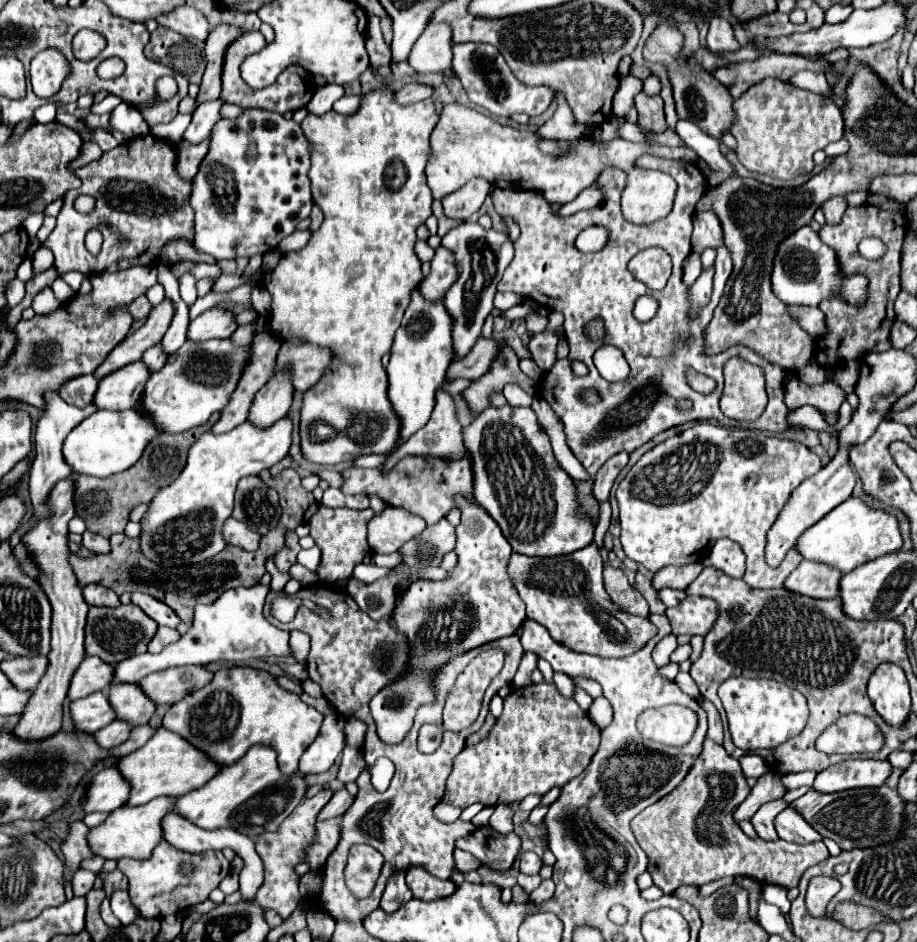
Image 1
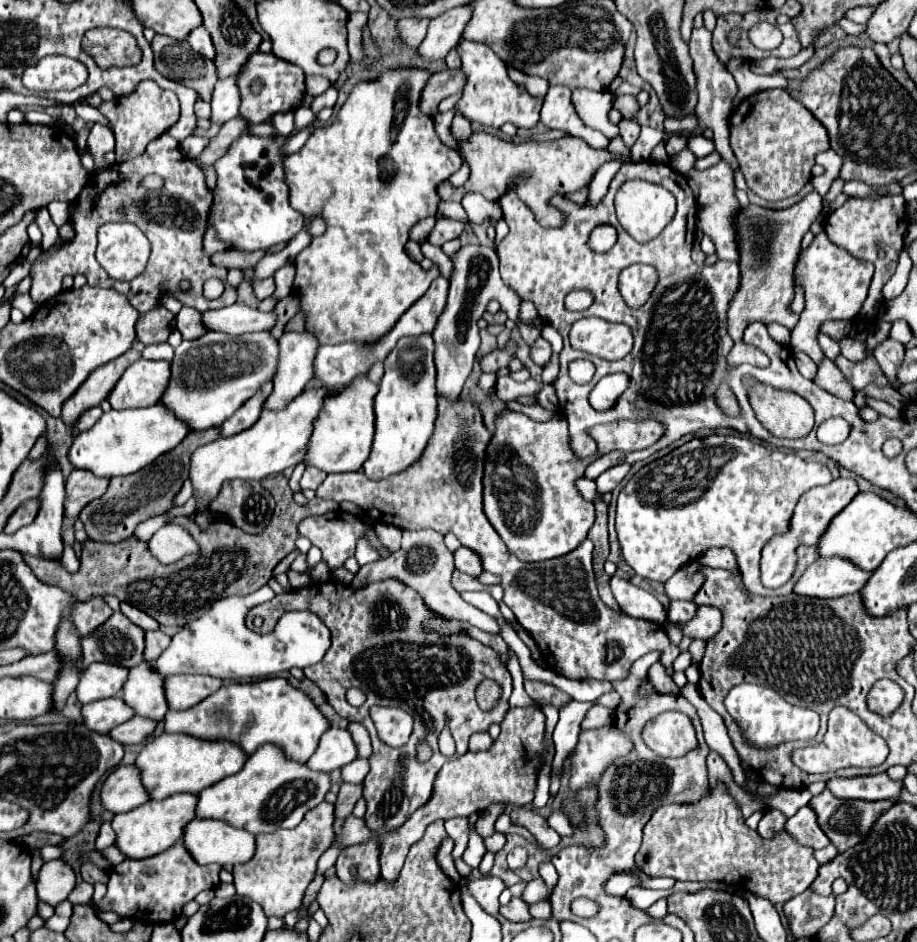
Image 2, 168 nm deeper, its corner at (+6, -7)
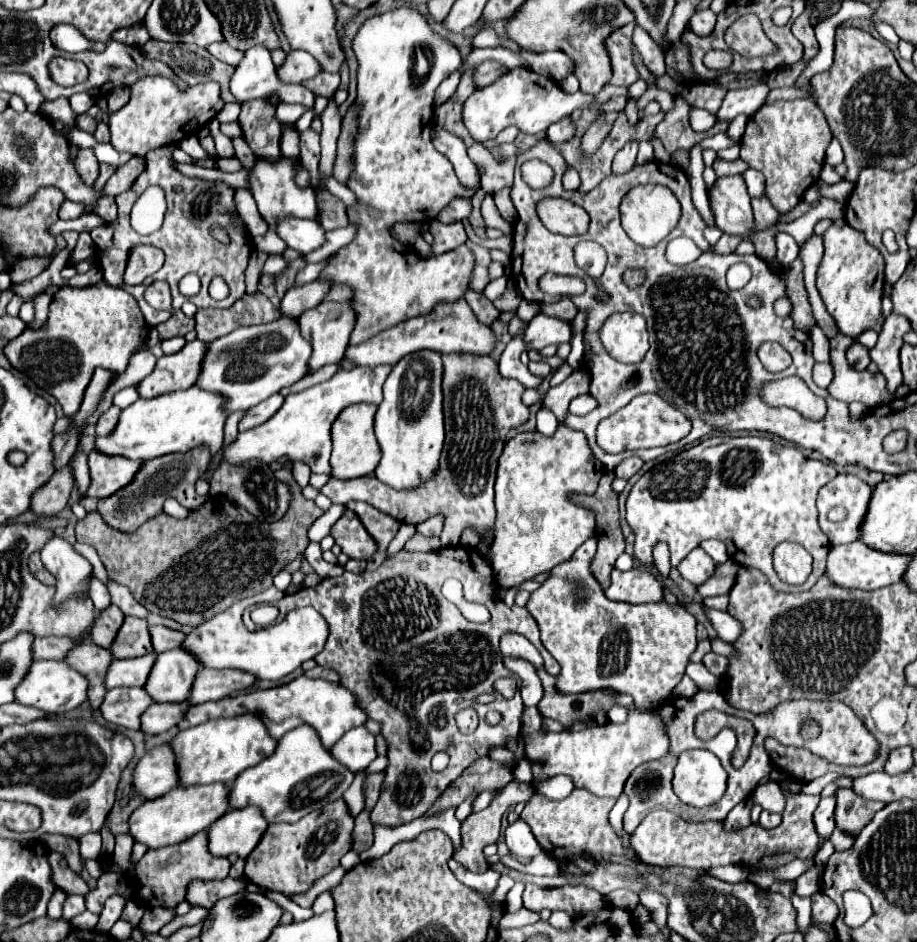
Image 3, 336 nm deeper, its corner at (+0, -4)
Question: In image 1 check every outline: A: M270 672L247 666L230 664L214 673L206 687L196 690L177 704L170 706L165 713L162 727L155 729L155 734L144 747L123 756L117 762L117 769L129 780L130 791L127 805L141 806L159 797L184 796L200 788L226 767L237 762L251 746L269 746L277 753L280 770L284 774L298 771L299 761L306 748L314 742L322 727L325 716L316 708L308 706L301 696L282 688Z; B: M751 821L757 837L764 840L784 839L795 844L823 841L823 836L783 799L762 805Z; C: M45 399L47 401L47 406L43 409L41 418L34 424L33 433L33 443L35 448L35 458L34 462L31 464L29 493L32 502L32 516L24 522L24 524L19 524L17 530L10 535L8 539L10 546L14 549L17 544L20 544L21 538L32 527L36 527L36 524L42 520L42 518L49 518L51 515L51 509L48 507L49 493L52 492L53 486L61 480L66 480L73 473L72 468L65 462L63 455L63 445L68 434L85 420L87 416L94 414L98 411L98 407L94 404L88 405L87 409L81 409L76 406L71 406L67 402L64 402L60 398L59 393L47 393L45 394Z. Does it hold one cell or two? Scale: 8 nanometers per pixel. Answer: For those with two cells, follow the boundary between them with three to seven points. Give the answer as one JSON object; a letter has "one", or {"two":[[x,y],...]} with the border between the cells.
{"A":{"two":[[162,727],[175,731],[196,748],[200,748],[212,757],[221,766]]},"B":{"two":[[789,805],[774,818],[774,826],[779,838]]},"C":"one"}

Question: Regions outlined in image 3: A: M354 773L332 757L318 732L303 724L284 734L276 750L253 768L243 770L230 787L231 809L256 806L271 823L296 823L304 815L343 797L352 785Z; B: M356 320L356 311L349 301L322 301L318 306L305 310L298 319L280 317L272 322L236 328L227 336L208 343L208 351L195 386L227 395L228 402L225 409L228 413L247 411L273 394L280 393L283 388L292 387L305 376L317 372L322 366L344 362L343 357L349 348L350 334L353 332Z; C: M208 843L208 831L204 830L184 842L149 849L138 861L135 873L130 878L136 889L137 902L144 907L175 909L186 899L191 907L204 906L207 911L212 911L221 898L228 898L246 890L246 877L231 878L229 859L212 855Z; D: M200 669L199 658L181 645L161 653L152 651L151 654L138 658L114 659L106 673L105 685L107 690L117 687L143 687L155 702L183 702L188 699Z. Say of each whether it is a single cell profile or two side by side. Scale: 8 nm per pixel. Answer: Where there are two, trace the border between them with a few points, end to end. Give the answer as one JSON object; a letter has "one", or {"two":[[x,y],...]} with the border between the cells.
{"A":"one","B":{"two":[[297,319],[299,331],[310,343],[312,349],[308,359],[308,371],[310,373]]},"C":{"two":[[229,875],[219,879],[193,879],[187,885],[185,898]]},"D":{"two":[[157,653],[154,665],[143,686]]}}

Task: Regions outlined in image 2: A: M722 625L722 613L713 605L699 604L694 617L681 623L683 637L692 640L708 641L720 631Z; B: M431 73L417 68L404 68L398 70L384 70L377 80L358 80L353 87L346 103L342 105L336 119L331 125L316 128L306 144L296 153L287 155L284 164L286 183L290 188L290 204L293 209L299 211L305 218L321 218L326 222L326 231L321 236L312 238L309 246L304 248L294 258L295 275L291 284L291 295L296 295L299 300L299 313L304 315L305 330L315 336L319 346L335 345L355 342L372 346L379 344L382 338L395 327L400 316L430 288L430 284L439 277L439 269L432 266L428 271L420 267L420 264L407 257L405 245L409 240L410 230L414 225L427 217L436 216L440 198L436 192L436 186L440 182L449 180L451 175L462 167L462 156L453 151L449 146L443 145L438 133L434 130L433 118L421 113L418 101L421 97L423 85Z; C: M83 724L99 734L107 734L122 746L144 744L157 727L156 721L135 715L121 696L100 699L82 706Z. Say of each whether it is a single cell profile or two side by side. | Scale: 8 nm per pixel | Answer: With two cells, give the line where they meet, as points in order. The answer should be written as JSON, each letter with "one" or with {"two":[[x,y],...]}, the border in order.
{"A":"one","B":"one","C":{"two":[[135,716],[117,724],[106,733]]}}

